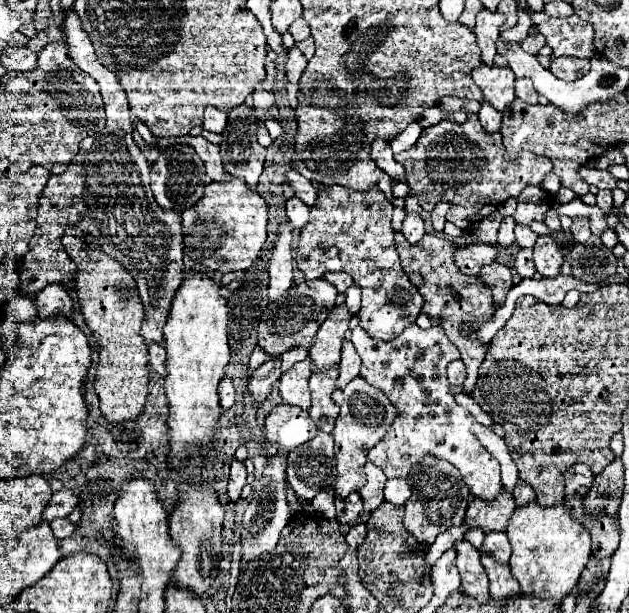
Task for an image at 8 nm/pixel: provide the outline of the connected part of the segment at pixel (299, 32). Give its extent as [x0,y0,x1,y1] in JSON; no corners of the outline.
[289,19,311,43]

